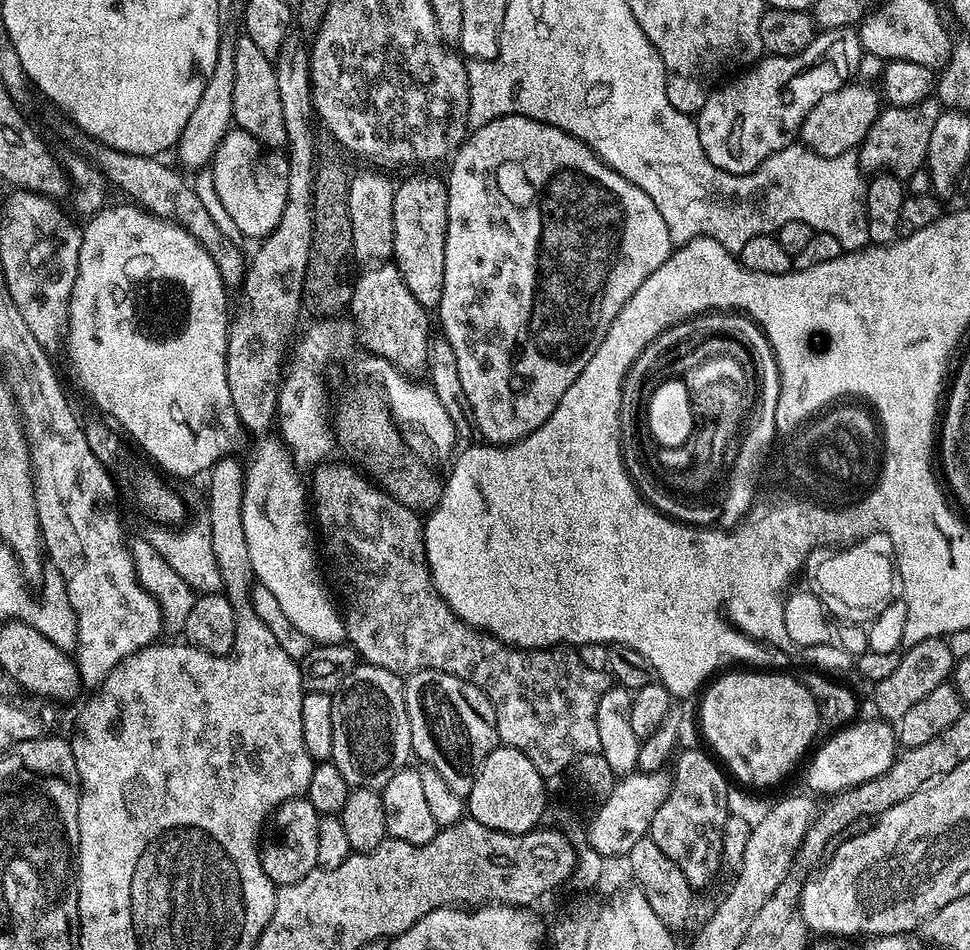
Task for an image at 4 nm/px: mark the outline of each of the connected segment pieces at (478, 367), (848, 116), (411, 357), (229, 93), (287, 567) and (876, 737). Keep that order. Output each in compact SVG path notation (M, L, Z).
M503 116L494 122L484 124L481 128L475 129L465 139L464 143L456 149L451 157L450 165L452 169L446 175L446 183L448 185L448 225L446 226L446 278L442 280L442 302L438 309L440 315L440 328L442 336L448 340L450 347L454 350L455 361L458 362L458 378L462 378L462 390L466 390L466 398L468 399L468 411L472 414L472 422L477 433L481 432L483 439L489 444L503 446L505 444L517 444L522 438L526 438L534 430L538 430L538 426L542 426L550 418L550 414L554 414L554 410L558 406L558 402L562 402L562 394L566 394L566 390L570 390L570 386L574 386L574 378L578 378L578 374L582 374L582 370L586 370L586 362L590 362L590 358L594 358L594 350L598 350L598 346L602 346L602 338L606 338L606 330L610 330L610 322L614 322L614 318L618 318L618 310L622 310L622 306L626 306L626 302L630 302L630 298L634 294L634 290L638 290L638 286L642 286L642 282L646 282L646 278L650 278L650 274L654 274L654 270L658 270L658 266L662 266L662 262L666 262L666 258L671 256L674 251L674 245L670 238L670 230L666 226L666 218L662 218L662 214L658 214L658 206L654 206L654 202L650 198L650 194L646 194L642 190L638 190L638 186L634 186L634 182L630 182L626 178L622 178L622 174L618 174L613 168L605 164L592 149L587 148L578 138L574 138L570 134L566 134L562 130L558 130L549 124L543 124L537 120L531 120L525 116Z
M850 82L825 98L810 110L810 114L803 120L798 136L805 147L822 154L823 157L838 157L859 147L866 134L869 133L873 122L882 111L881 93L864 84Z
M380 262L375 266L365 268L368 269L361 276L355 277L350 305L350 313L352 312L357 326L360 327L359 343L361 340L369 348L367 351L371 355L380 356L402 373L423 373L427 362L427 346L430 339L430 332L428 332L429 313L414 299L414 294L410 294L410 289L406 287L406 282L402 282L402 274L396 269L395 263Z
M228 38L221 39L218 58L214 66L214 74L206 82L206 90L202 90L202 98L198 106L194 106L194 114L190 114L190 122L182 130L180 139L174 145L174 153L180 159L179 167L187 170L204 170L216 159L216 151L222 138L233 127L234 121L234 54L235 43Z
M260 438L256 444L256 453L250 464L250 508L256 511L256 532L249 530L246 534L246 546L250 546L250 566L252 575L285 611L290 622L312 640L313 645L345 643L344 617L325 577L322 575L322 560L318 555L318 536L310 519L310 500L306 495L306 484L300 481L297 465L292 462L292 453L288 451L283 440Z
M883 718L875 719L857 719L847 728L841 728L835 734L829 735L832 737L820 749L817 747L811 753L807 761L809 793L844 792L847 788L853 788L862 782L870 782L870 778L878 778L878 774L885 772L896 761L898 755L896 728Z

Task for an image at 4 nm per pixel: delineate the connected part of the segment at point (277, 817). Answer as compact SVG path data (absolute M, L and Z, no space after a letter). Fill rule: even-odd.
M307 798L287 800L276 807L262 836L260 862L266 878L279 886L293 884L318 866L318 822L321 815Z

